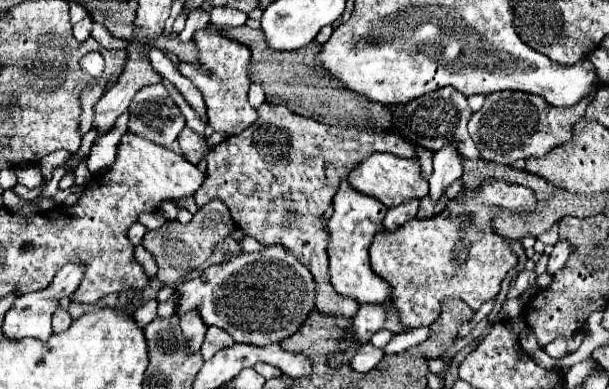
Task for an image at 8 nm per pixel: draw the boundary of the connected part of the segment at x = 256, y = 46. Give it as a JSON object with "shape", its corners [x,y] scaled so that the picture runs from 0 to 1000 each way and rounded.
{"shape":[[[406,64],[396,69],[369,69],[360,75],[366,95],[379,95],[379,105],[389,105],[396,116],[406,116],[412,131],[412,167],[409,167],[409,203],[419,219],[429,219],[435,229],[435,260],[448,270],[471,270],[478,285],[498,296],[498,301],[517,301],[527,316],[537,321],[609,321],[619,332],[639,332],[645,326],[642,316],[642,290],[632,270],[622,270],[616,260],[606,260],[593,244],[583,244],[580,234],[567,229],[547,193],[540,193],[517,152],[524,136],[524,121],[517,105],[507,111],[498,126],[488,131],[471,131],[471,136],[455,136],[445,126],[435,100],[429,75],[412,75]]]}

